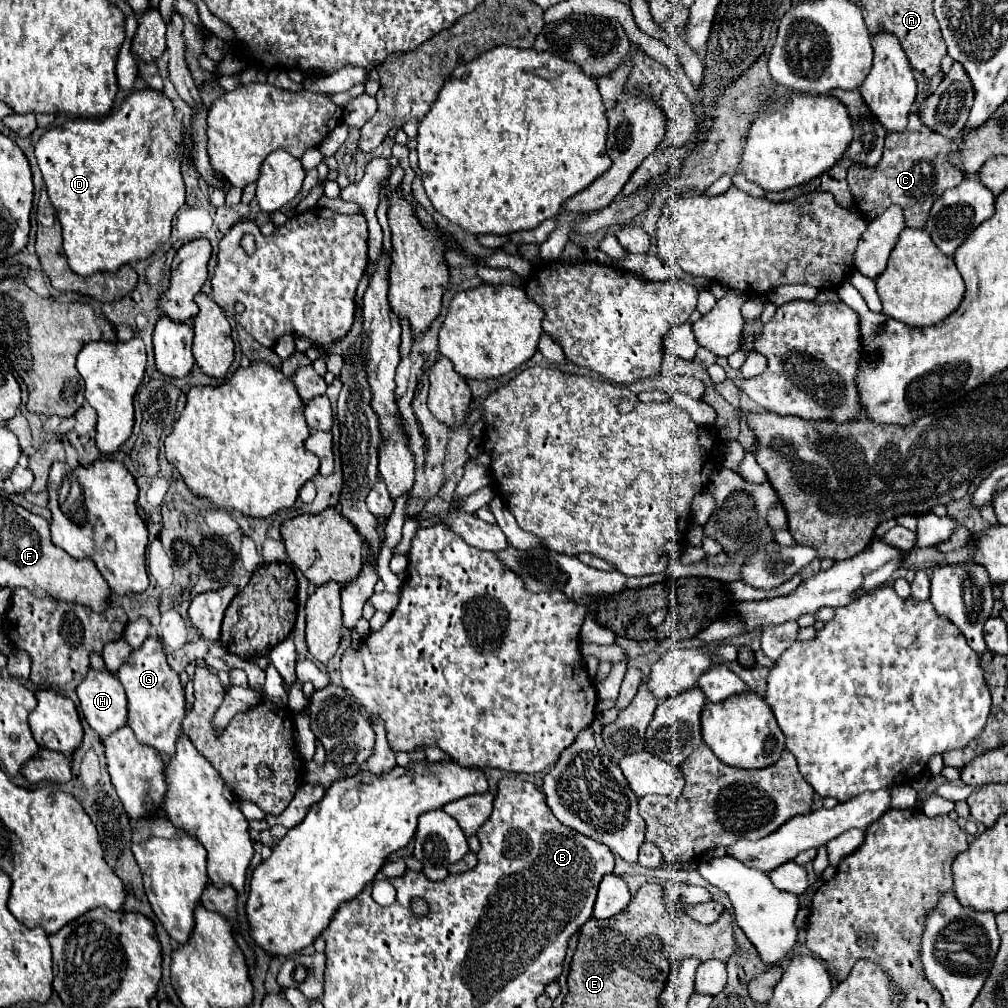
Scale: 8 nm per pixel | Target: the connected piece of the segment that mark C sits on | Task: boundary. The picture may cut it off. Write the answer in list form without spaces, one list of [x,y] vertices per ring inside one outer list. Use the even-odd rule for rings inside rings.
[[[917,112],[909,114],[909,126],[903,134],[889,134],[885,138],[883,158],[873,168],[863,168],[853,164],[847,172],[849,188],[855,200],[857,210],[863,214],[867,222],[877,218],[891,204],[903,208],[905,224],[913,228],[923,228],[933,202],[947,188],[957,186],[963,180],[963,172],[947,162],[949,150],[957,148],[957,140],[947,140],[937,132],[925,128],[917,116]]]

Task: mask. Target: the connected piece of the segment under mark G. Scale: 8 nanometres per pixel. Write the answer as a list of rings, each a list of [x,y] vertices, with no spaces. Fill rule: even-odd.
[[[147,638],[141,648],[131,650],[129,660],[117,670],[127,694],[127,726],[135,732],[137,740],[157,748],[161,754],[173,756],[177,738],[181,736],[181,722],[185,718],[185,690],[179,674],[173,672],[165,658],[165,648],[159,638]]]

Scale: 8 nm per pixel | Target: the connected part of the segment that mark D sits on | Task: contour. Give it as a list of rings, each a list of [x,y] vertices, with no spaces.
[[[143,88],[133,90],[113,114],[67,120],[39,138],[35,156],[63,228],[63,252],[73,272],[81,276],[115,272],[121,264],[149,258],[169,240],[173,214],[185,202],[181,154],[177,154],[179,134],[181,120],[175,116],[173,100],[159,90]]]

